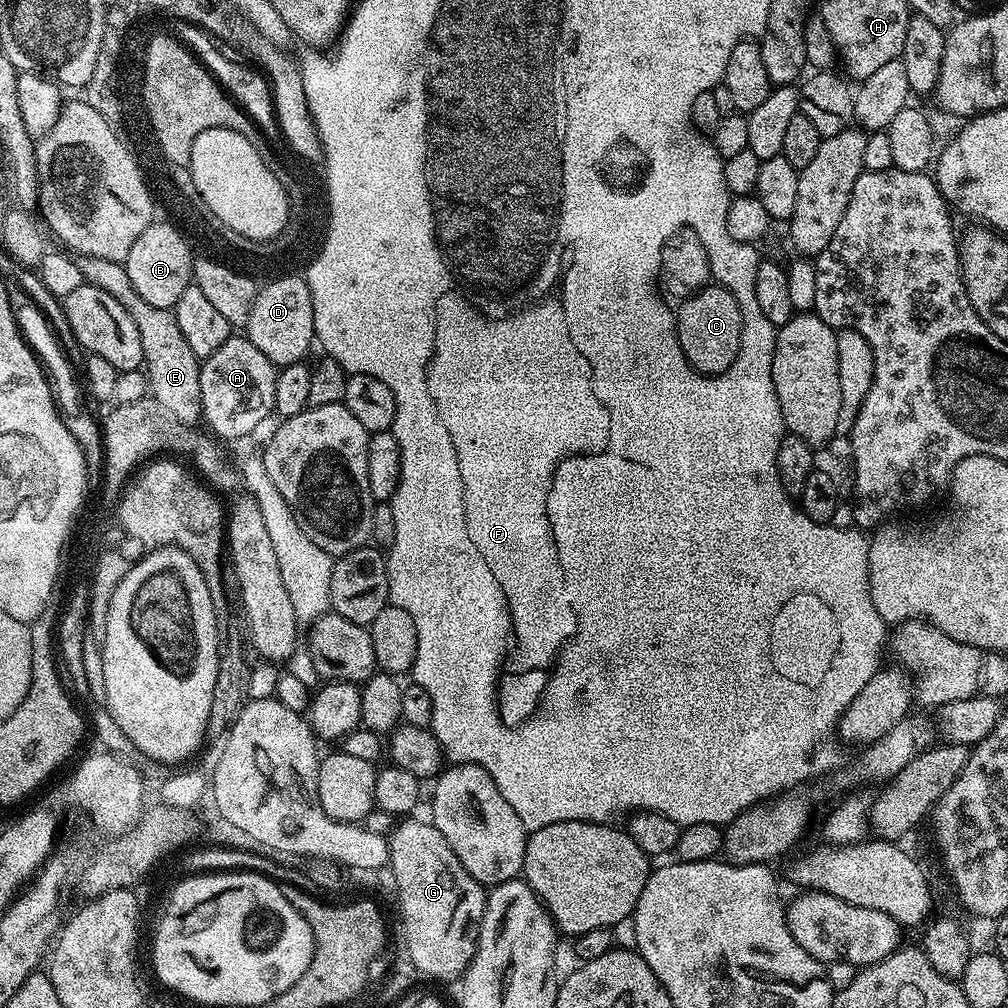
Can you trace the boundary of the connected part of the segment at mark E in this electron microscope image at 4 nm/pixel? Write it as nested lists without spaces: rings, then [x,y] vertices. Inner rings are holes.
[[[79,257],[78,263],[85,281],[110,294],[122,304],[134,320],[138,334],[142,338],[143,371],[148,381],[148,392],[151,399],[159,402],[178,422],[195,425],[201,419],[200,411],[200,366],[201,361],[190,350],[186,338],[182,338],[182,330],[178,330],[178,318],[170,308],[150,306],[150,302],[142,302],[130,286],[130,278],[126,274],[123,263],[106,262],[104,258]]]

